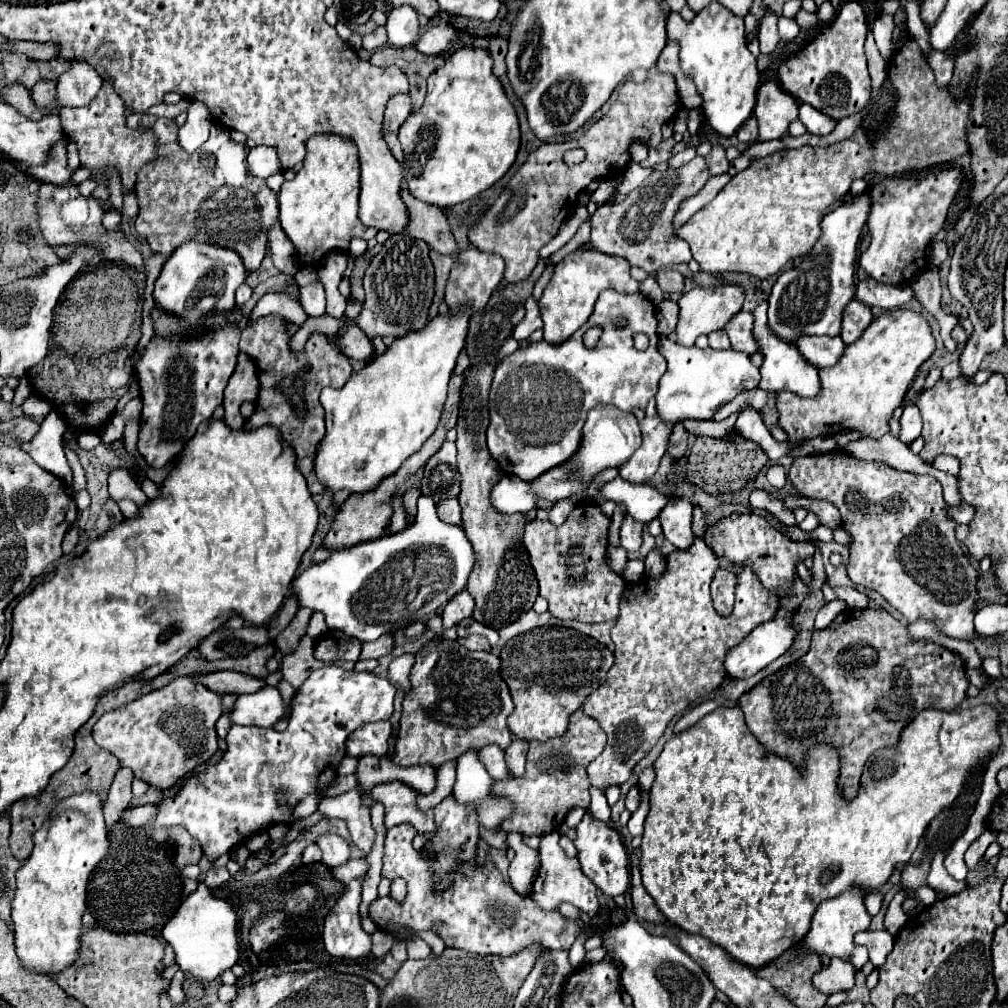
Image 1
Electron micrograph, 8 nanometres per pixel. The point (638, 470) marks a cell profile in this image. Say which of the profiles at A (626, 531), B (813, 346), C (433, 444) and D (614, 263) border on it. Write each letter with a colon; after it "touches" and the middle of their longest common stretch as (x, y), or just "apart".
A: apart
B: apart
C: apart
D: apart

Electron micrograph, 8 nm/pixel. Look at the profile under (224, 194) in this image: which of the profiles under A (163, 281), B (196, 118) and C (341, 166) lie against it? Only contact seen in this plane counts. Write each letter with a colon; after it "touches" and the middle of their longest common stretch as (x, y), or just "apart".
A: touches (214, 243)
B: touches (198, 147)
C: touches (278, 208)

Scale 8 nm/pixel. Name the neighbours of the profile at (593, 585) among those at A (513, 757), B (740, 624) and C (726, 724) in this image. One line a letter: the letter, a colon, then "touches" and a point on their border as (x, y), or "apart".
A: apart
B: touches (619, 602)
C: apart

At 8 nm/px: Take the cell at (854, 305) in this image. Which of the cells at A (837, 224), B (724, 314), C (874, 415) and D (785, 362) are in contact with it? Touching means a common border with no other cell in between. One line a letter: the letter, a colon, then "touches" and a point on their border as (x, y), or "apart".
A: touches (842, 314)
B: apart
C: touches (861, 333)
D: apart

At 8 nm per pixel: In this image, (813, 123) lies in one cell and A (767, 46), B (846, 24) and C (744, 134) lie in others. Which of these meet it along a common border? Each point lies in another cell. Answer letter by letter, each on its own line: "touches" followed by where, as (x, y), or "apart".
A: apart
B: touches (819, 110)
C: apart

